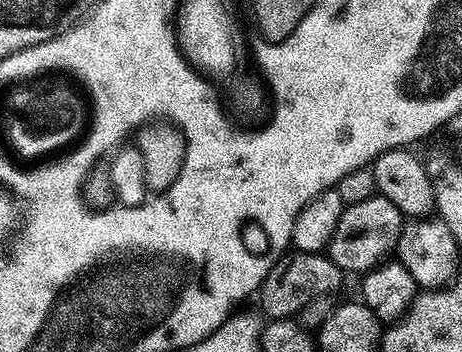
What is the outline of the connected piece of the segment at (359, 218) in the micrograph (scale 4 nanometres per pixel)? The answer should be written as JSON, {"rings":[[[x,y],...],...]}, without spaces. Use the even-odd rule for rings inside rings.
{"rings":[[[379,195],[366,199],[363,203],[349,205],[345,208],[342,219],[338,219],[338,227],[334,227],[334,235],[326,250],[327,256],[345,274],[363,275],[381,264],[387,258],[384,257],[387,253],[391,254],[395,250],[405,224],[406,218],[398,211],[398,207],[394,207],[390,199]]]}

